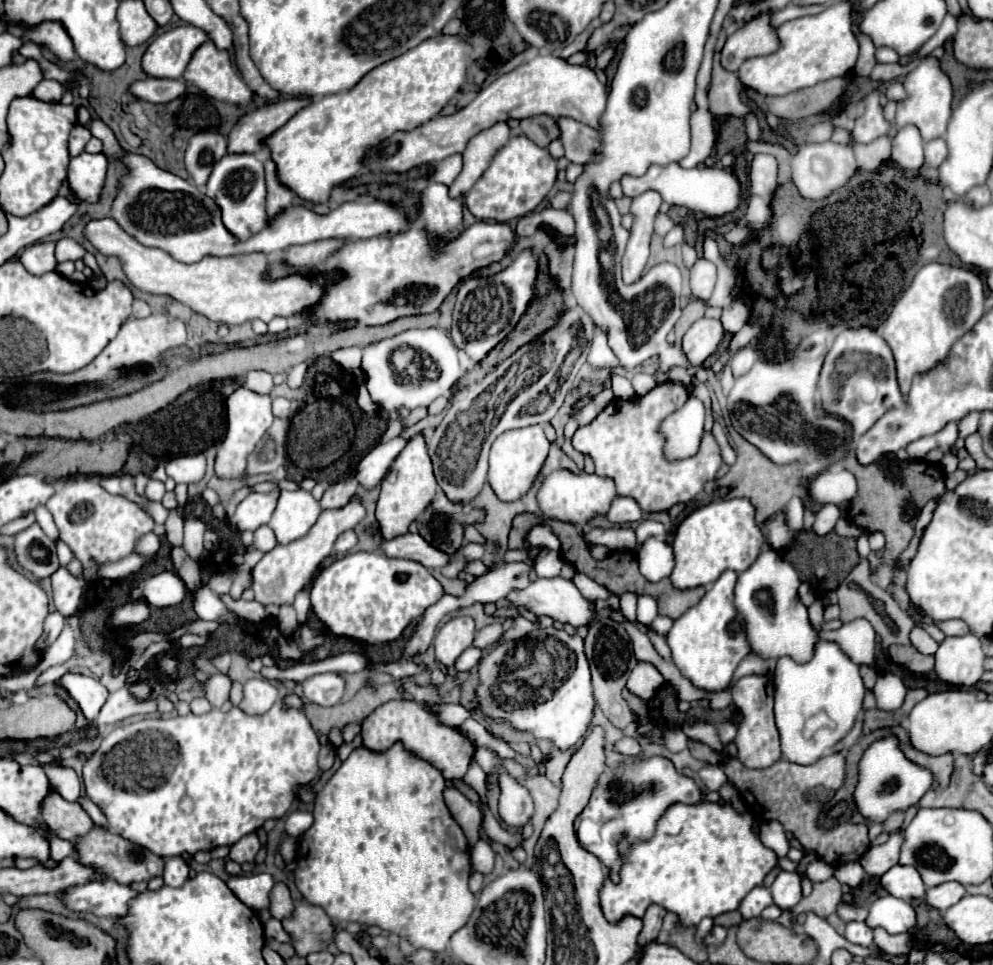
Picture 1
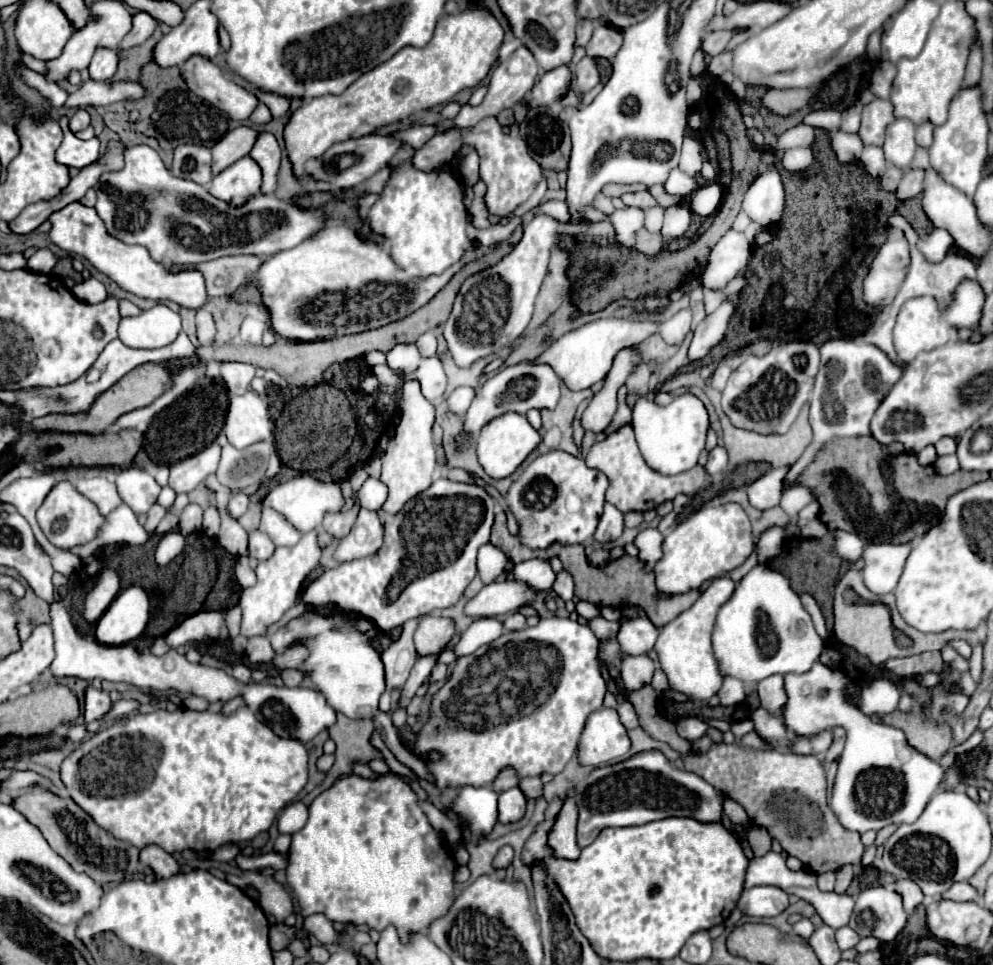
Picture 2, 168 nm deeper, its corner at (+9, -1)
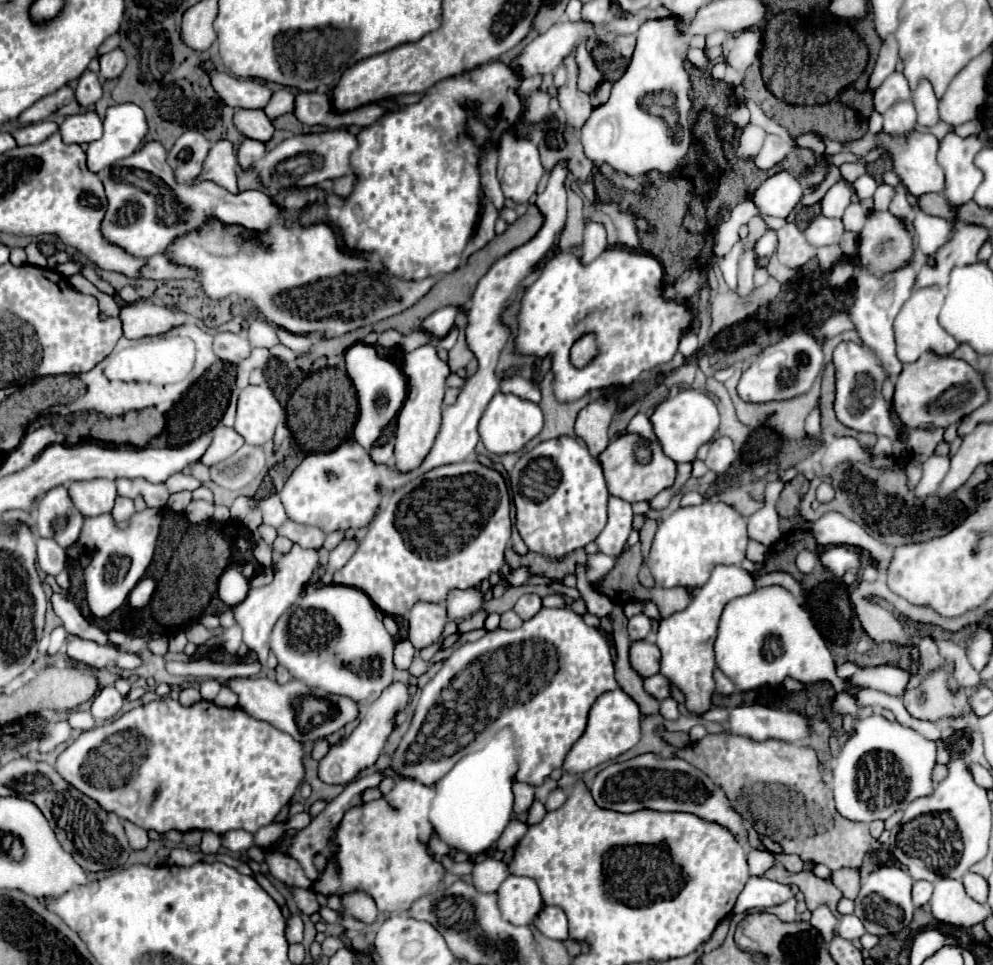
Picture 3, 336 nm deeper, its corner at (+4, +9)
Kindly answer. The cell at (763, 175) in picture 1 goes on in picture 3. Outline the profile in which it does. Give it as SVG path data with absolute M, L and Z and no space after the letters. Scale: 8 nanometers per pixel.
M782 170L772 174L756 188L752 202L756 204L762 216L786 218L802 198L802 194L804 190L800 186L800 180L792 176L788 170Z

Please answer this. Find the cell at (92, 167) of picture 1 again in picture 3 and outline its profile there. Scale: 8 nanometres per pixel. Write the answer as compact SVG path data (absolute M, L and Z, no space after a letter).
M86 110L78 116L68 116L60 126L62 140L66 144L88 144L102 138L102 122L94 110Z

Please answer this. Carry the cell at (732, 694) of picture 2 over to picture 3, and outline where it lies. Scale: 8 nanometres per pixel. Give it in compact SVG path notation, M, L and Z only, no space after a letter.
M718 668L714 670L714 680L716 680L716 690L718 690L720 694L732 694L732 692L736 690L734 682L732 682L726 674L722 674Z

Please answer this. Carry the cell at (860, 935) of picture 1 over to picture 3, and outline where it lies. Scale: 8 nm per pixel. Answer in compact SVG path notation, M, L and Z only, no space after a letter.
M854 914L842 916L842 920L840 920L840 924L838 924L838 936L846 938L846 940L854 940L854 938L860 938L864 932L866 932L866 930L864 930L862 922L860 922Z

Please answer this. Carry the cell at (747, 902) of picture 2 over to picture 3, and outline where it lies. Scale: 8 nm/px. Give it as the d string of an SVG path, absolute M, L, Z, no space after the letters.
M752 876L742 894L736 900L734 912L746 912L752 908L768 908L768 906L778 906L786 900L790 900L798 892L796 886L792 884L780 884L768 878L756 878Z

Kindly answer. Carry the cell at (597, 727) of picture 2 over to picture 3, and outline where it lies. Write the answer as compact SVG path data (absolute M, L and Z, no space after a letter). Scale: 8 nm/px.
M616 688L612 692L604 692L592 704L586 732L572 746L572 750L568 752L562 768L566 772L570 772L570 774L586 772L586 770L590 770L590 768L594 768L594 766L598 766L602 762L614 760L622 752L626 752L632 746L636 746L638 740L640 740L640 712L638 712L638 704L630 696L626 696L620 688Z

